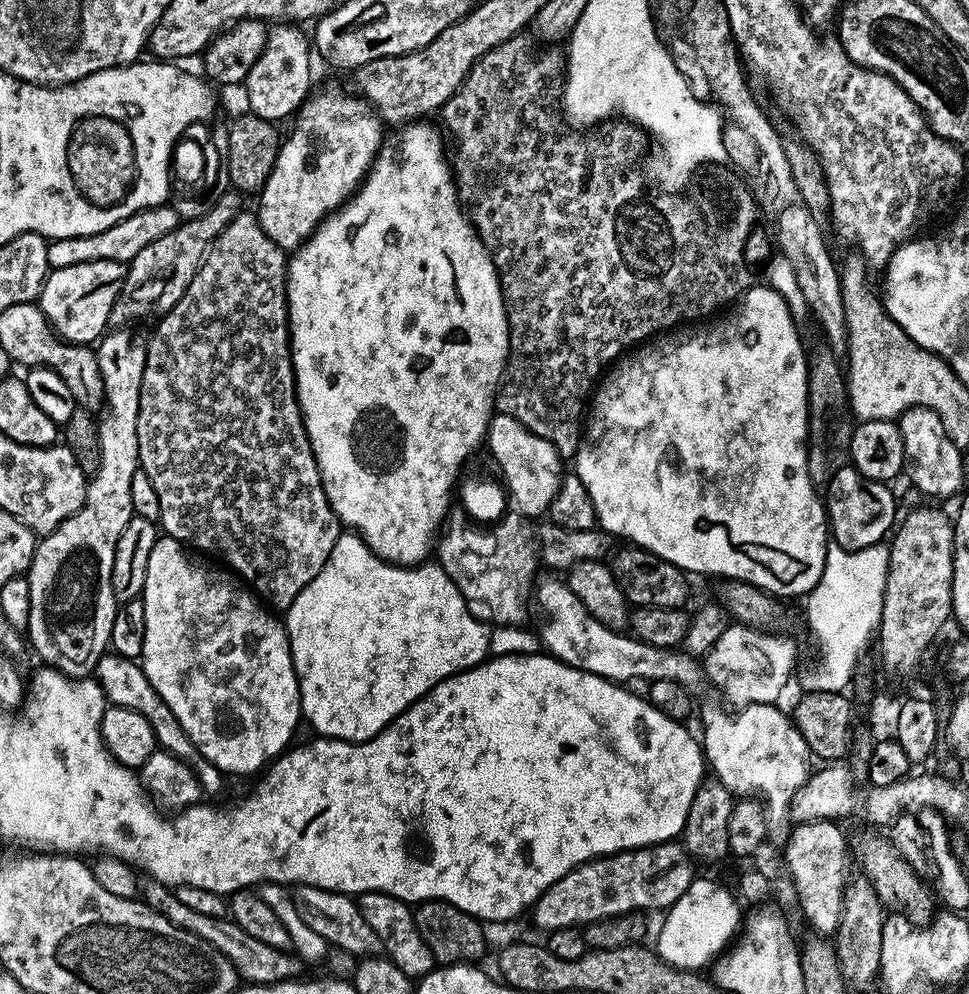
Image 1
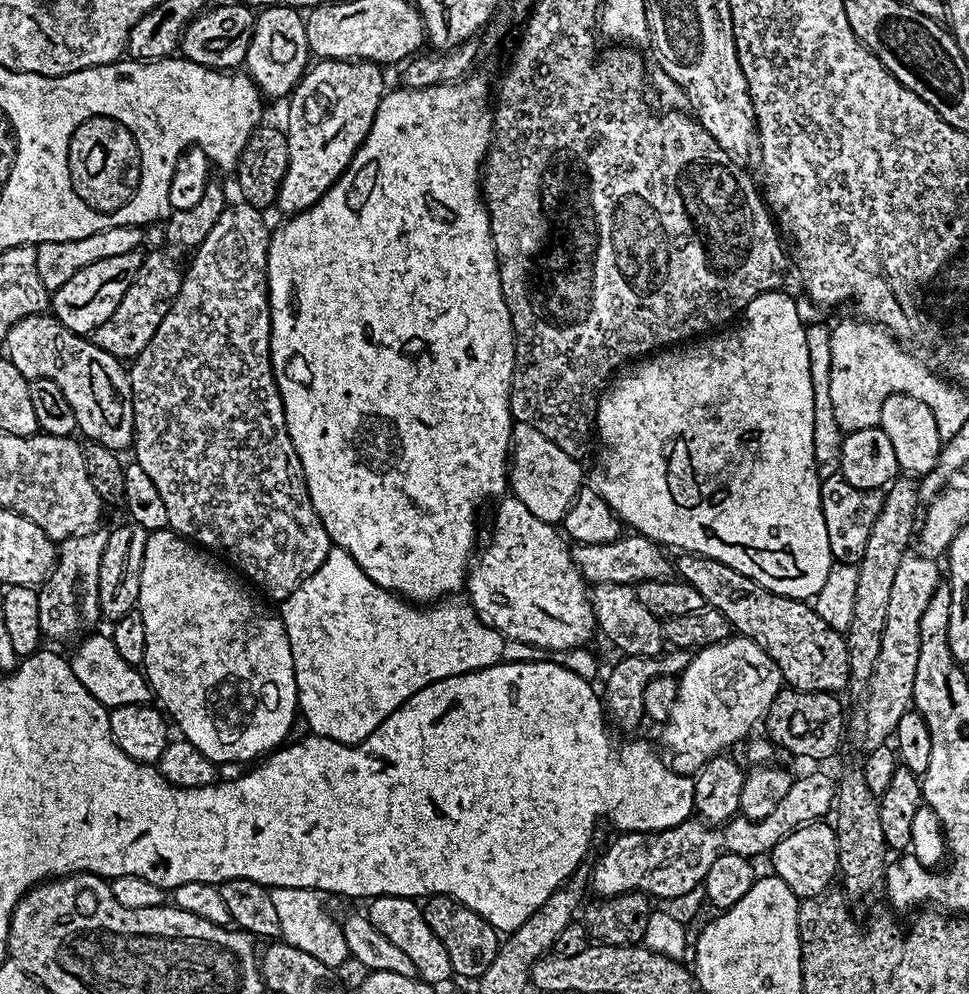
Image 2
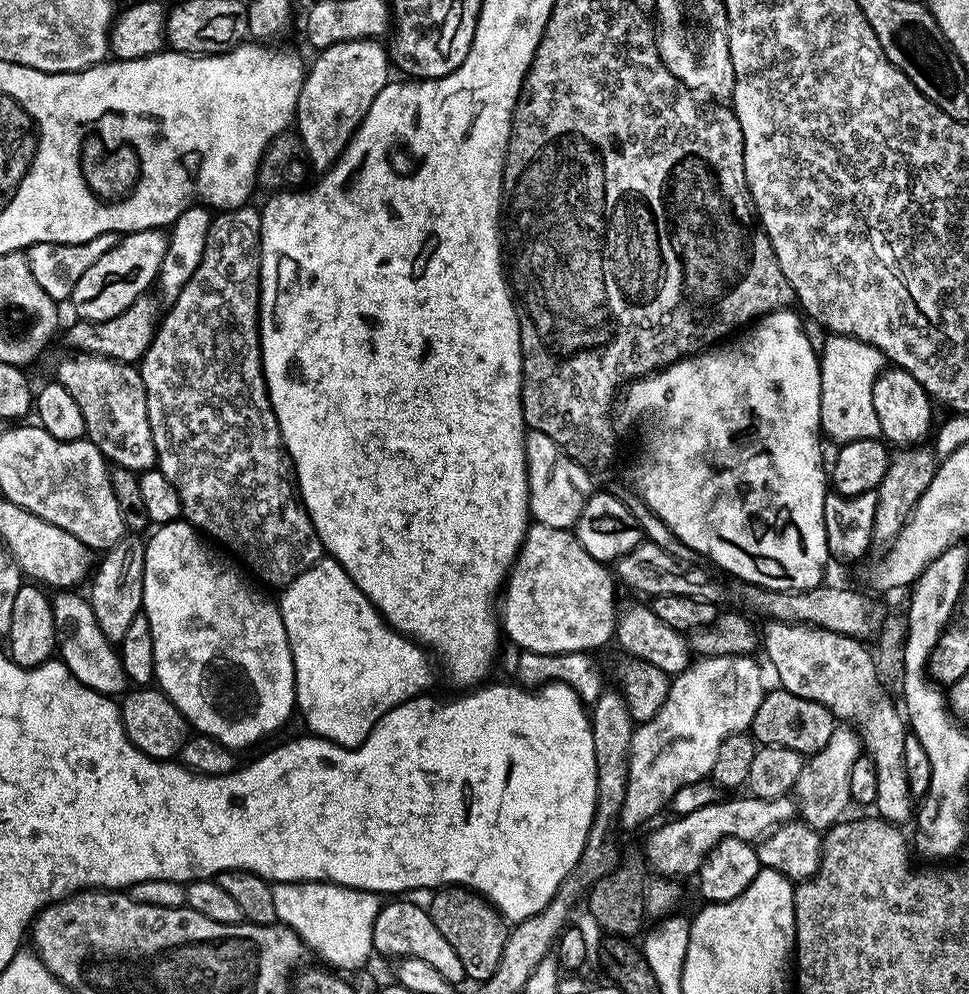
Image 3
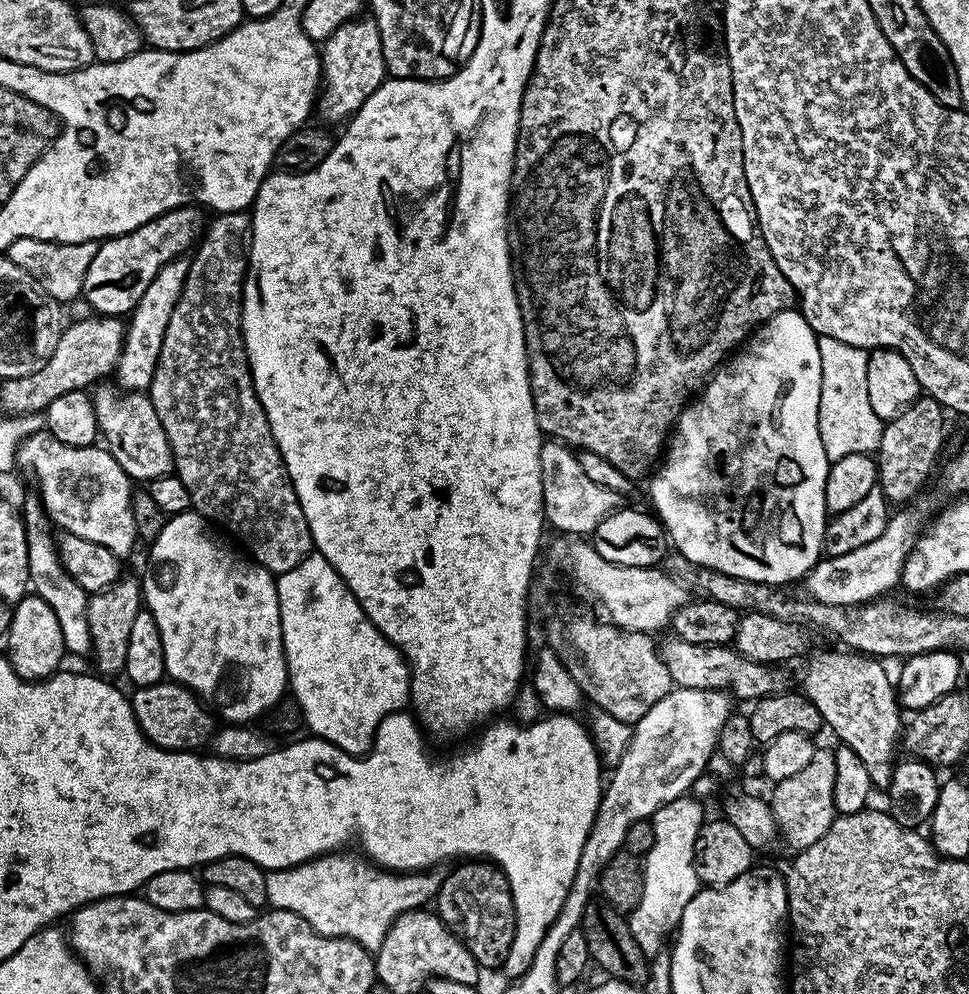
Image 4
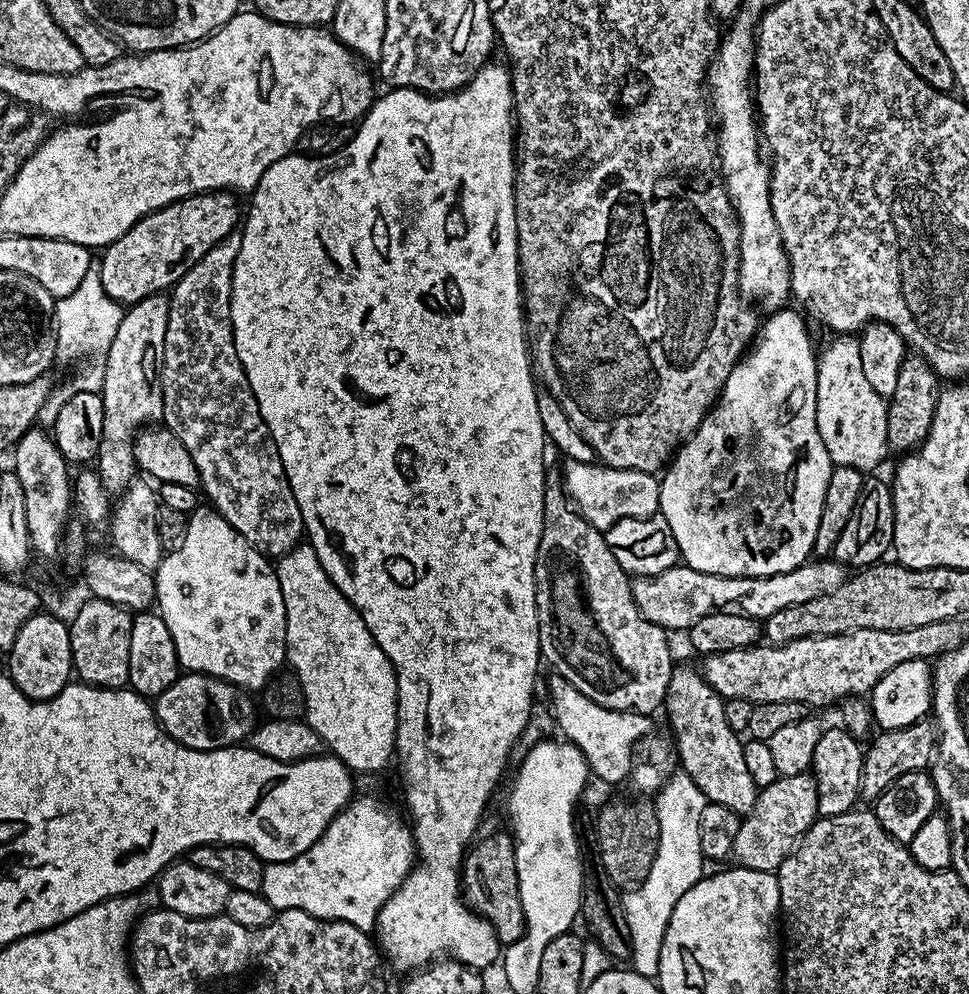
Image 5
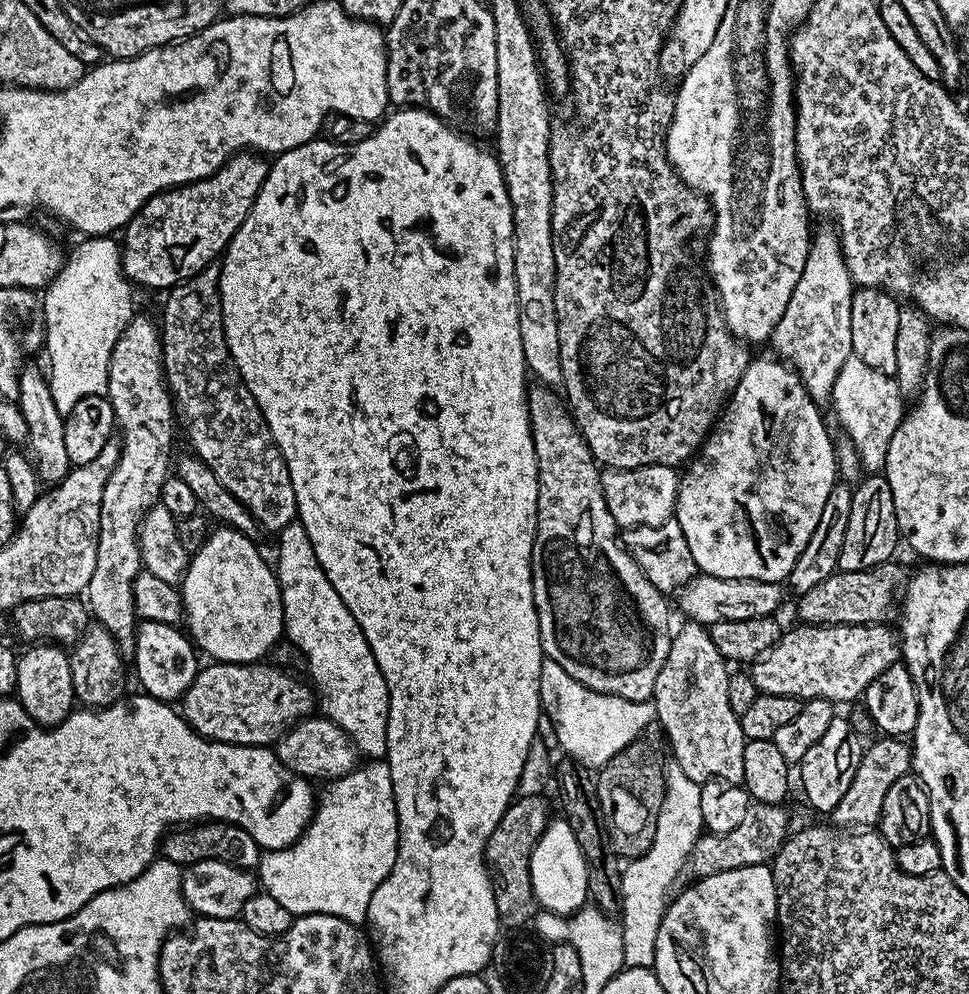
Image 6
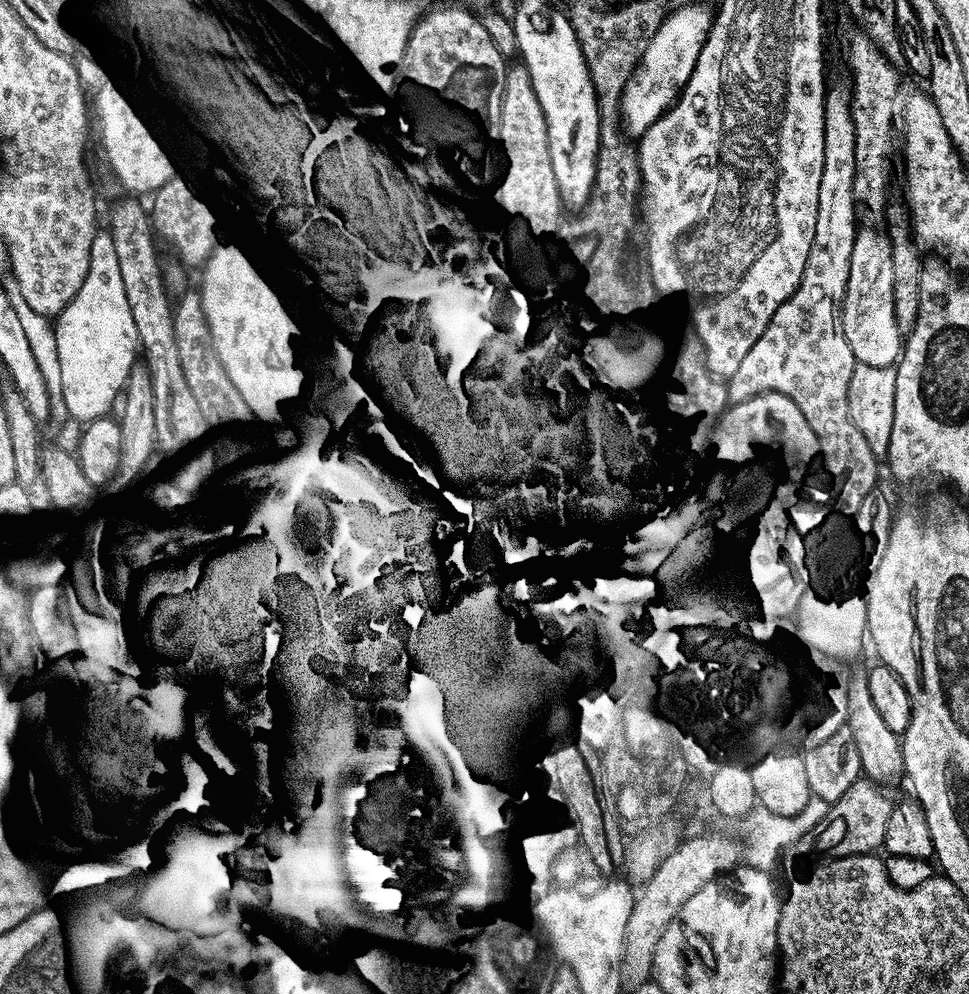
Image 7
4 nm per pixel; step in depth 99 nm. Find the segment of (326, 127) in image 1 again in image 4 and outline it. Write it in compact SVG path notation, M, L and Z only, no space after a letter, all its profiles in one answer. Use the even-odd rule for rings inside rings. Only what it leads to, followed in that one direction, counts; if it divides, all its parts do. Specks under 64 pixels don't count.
M357 18L346 22L342 26L338 26L338 30L334 30L334 34L330 34L328 40L323 41L322 51L320 52L320 62L322 65L322 84L319 89L318 99L315 101L314 108L325 125L333 126L341 120L347 121L362 106L362 102L366 102L366 98L370 98L370 94L374 94L374 90L378 90L378 86L383 84L386 79L386 69L384 67L384 55L382 54L382 38L380 31L376 25L375 19Z

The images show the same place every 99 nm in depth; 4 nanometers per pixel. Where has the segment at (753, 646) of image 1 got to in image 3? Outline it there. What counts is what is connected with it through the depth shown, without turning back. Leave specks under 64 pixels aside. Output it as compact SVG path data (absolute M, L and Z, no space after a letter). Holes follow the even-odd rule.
M706 656L690 664L686 671L677 672L671 677L666 702L662 702L658 714L643 721L632 733L626 796L618 819L621 829L636 828L646 823L651 816L658 815L666 808L679 788L701 783L711 777L718 746L722 746L730 734L751 729L752 719L766 691L764 676L754 661L752 656Z

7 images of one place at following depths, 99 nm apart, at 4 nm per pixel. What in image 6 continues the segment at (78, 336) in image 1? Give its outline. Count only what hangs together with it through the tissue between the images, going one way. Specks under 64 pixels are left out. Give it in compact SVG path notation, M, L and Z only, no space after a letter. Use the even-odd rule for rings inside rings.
M245 150L206 178L151 196L123 229L124 275L136 286L171 290L213 263L232 241L246 214L250 214L269 167L263 155Z

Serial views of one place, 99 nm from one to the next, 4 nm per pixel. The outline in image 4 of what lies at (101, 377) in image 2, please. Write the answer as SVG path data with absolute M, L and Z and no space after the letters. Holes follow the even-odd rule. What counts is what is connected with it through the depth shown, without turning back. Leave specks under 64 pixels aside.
M101 383L90 396L103 447L108 449L114 462L118 462L120 469L133 482L147 482L169 475L174 468L172 451L166 432L162 430L162 422L158 422L158 410L154 410L152 397L144 392L121 394L109 384Z

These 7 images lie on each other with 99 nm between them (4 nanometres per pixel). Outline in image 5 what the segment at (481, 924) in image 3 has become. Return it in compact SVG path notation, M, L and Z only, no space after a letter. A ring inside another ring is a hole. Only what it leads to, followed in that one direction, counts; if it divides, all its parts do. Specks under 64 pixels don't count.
M511 831L481 835L469 847L462 865L462 895L472 911L492 923L501 945L519 944L524 936L524 907L520 901L516 841ZM481 839L481 840L480 840ZM480 840L480 841L479 841Z

